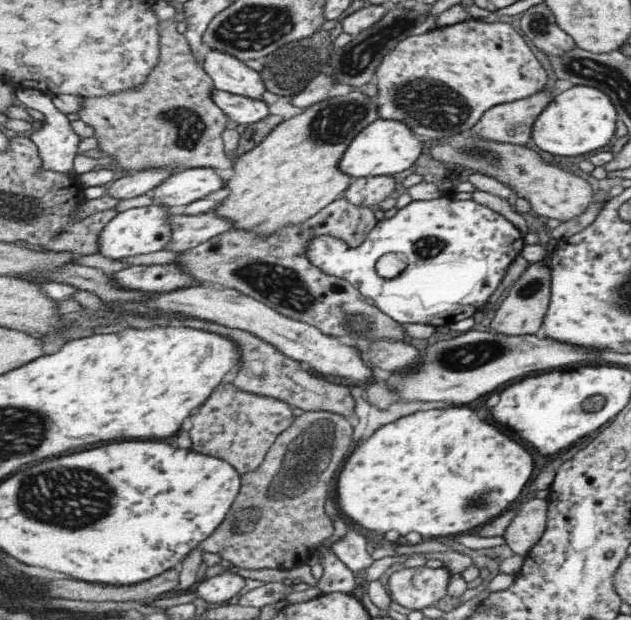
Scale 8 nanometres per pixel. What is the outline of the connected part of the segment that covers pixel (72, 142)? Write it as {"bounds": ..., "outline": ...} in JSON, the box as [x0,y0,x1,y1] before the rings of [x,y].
{"bounds":[16,87,82,176],"outline":[[[16,87],[16,98],[20,103],[36,109],[44,115],[44,123],[39,129],[36,131],[32,130],[28,133],[30,140],[36,144],[36,148],[40,151],[43,168],[76,176],[77,173],[74,171],[74,158],[78,154],[82,137],[72,129],[68,116],[58,110],[58,107],[54,104],[52,95],[41,90]]]}

